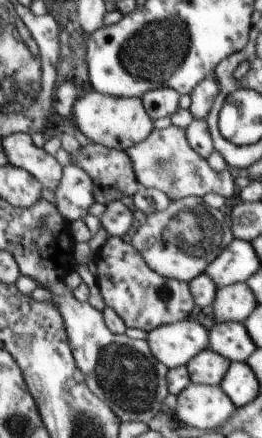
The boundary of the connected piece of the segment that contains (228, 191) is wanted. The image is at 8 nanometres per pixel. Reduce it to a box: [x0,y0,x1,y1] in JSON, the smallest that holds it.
[124,125,236,201]

